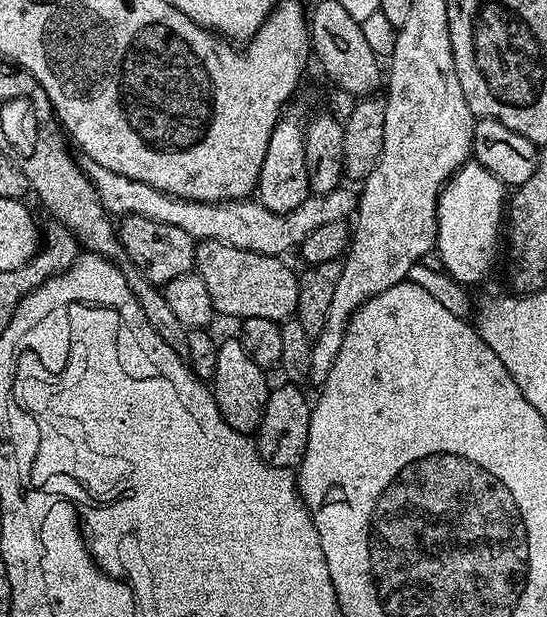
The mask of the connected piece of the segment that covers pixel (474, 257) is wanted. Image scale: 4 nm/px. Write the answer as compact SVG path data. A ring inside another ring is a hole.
M468 160L451 175L443 191L439 193L439 203L435 213L435 245L437 255L443 263L442 269L450 274L456 282L471 288L491 270L495 262L495 249L501 246L501 227L505 222L505 187L493 172L486 170L480 162Z

